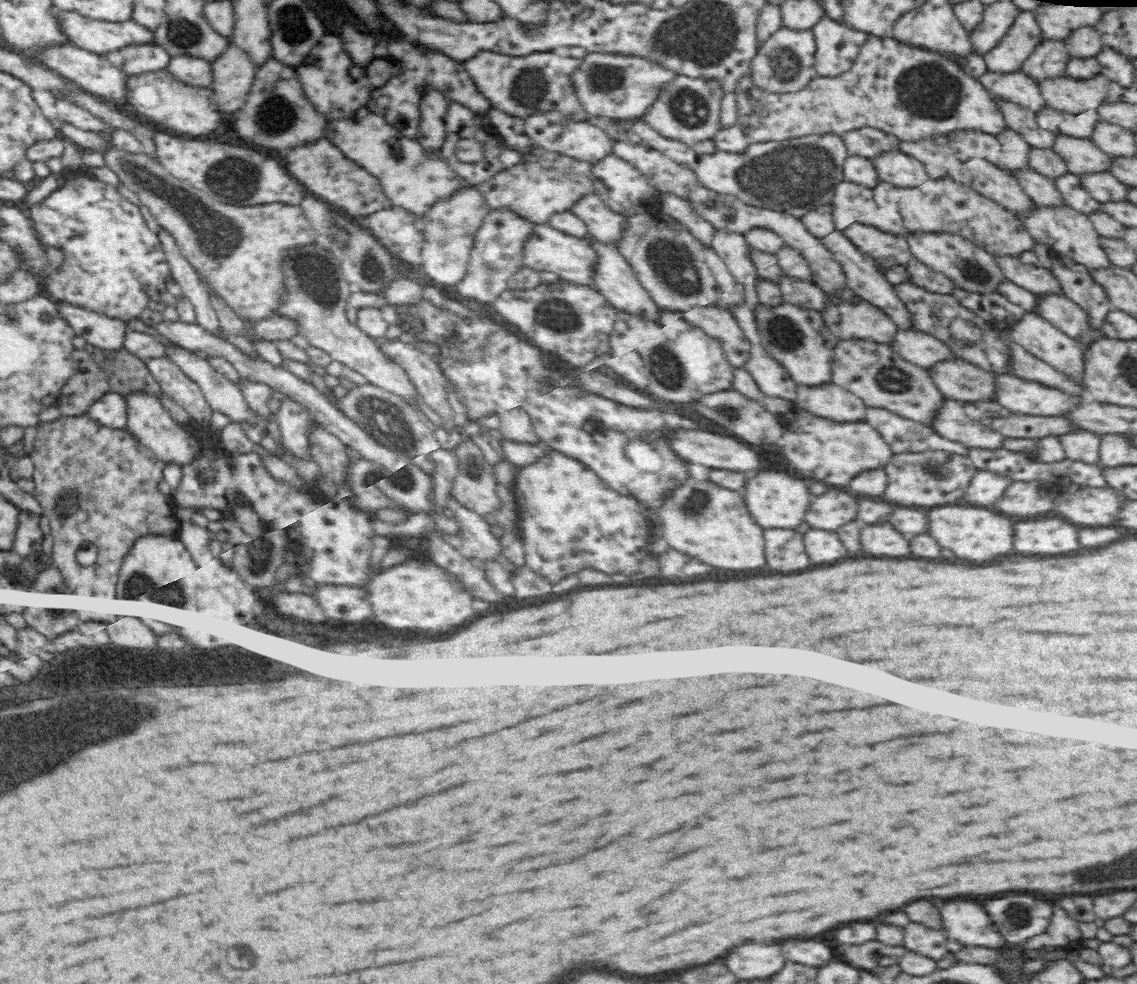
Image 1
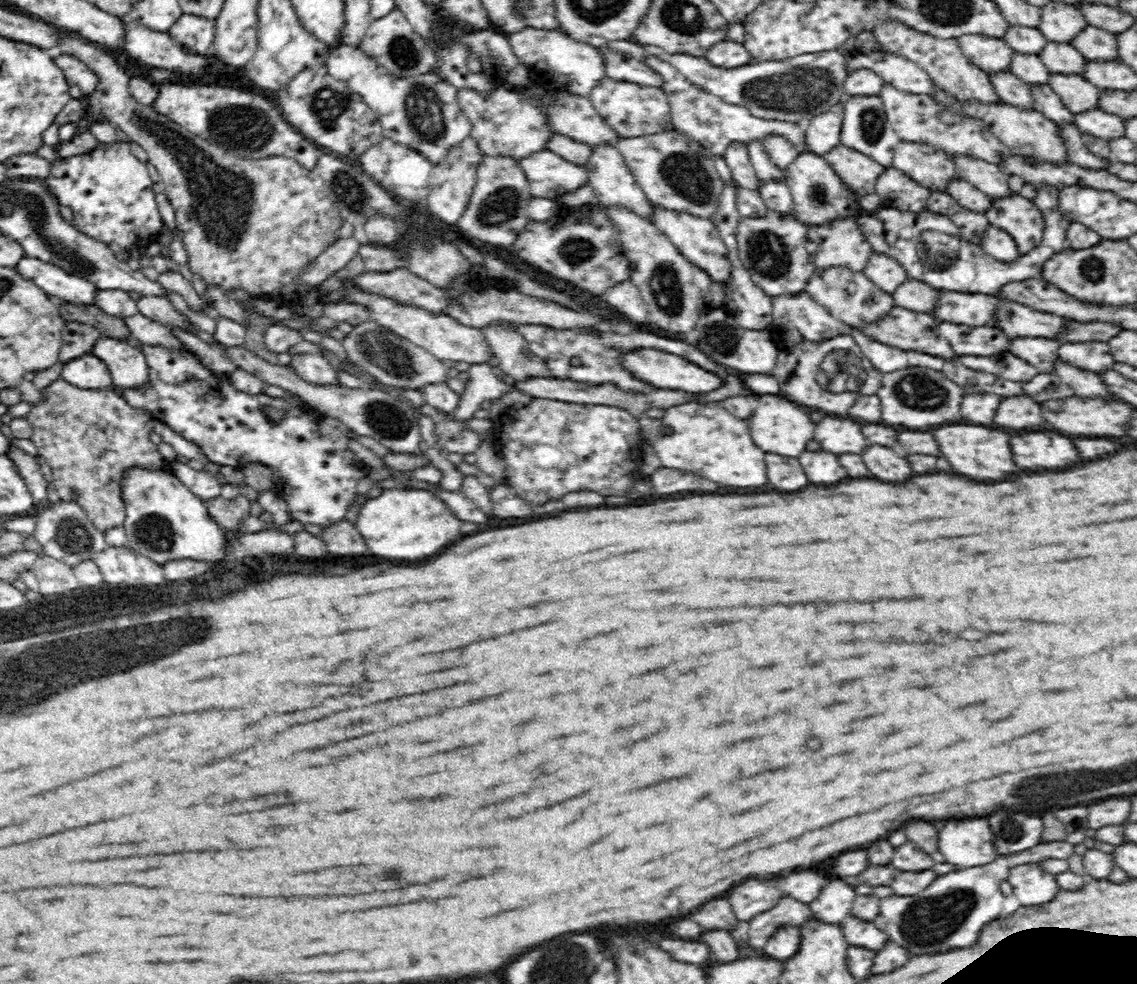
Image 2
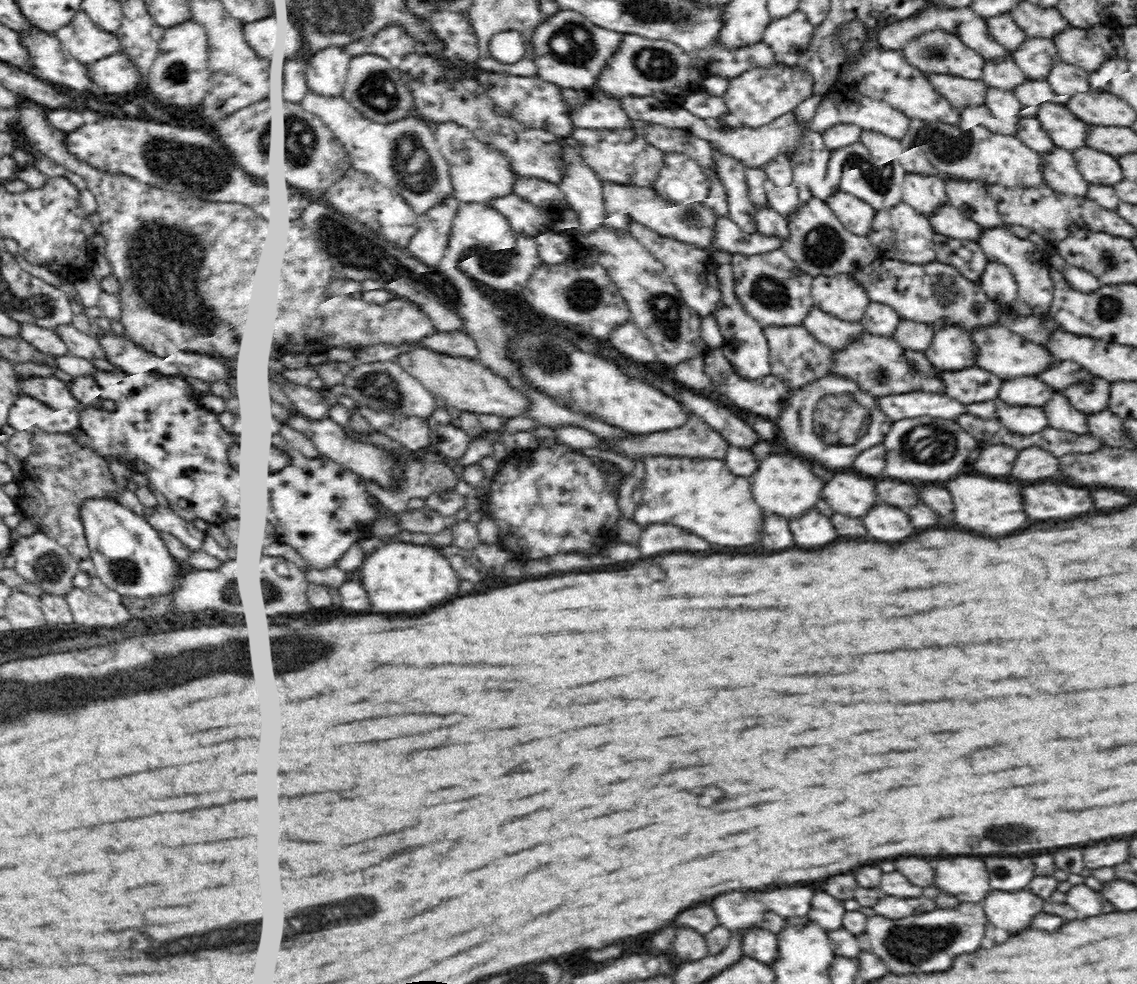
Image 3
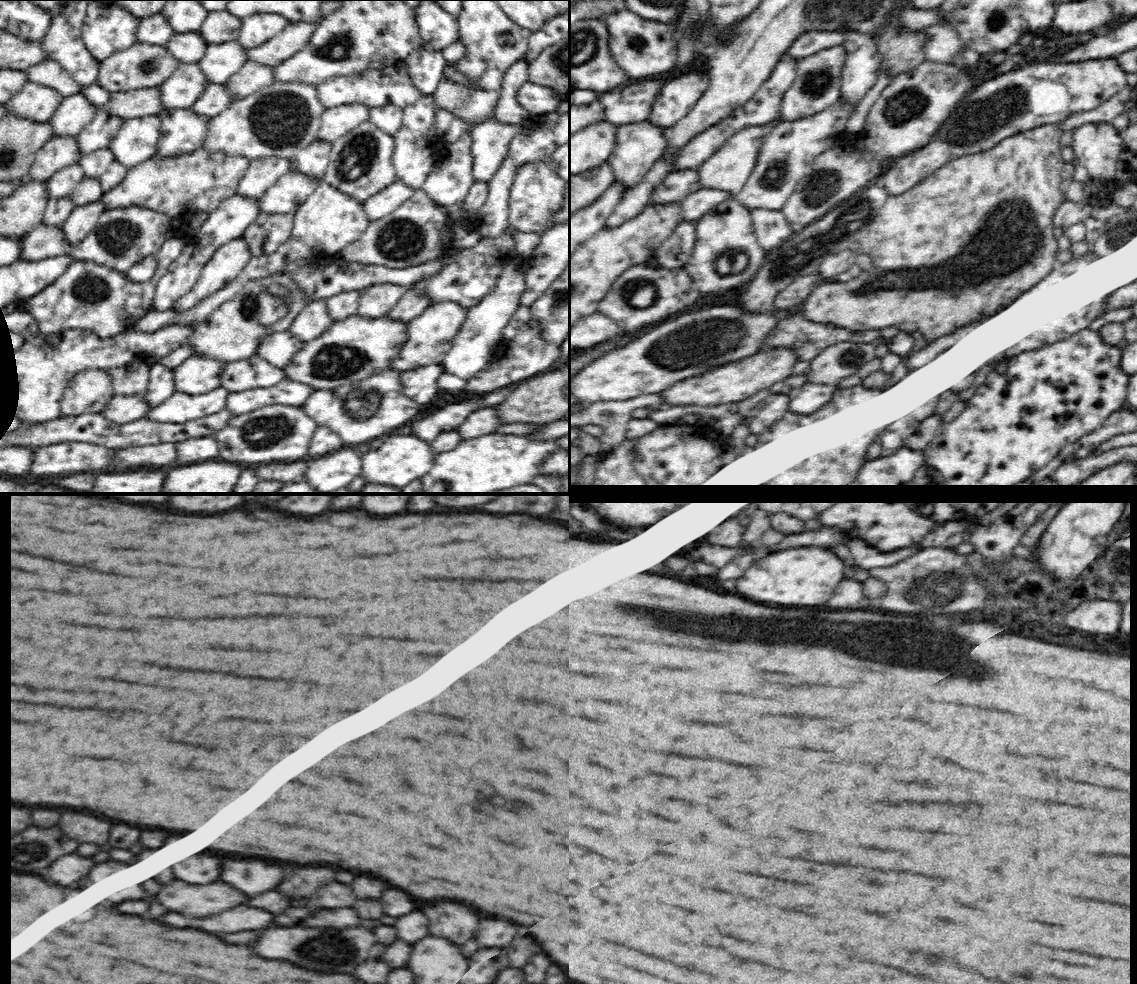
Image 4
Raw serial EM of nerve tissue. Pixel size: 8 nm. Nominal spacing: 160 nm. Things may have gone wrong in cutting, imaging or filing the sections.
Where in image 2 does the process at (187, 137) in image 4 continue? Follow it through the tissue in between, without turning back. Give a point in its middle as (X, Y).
(1078, 152)

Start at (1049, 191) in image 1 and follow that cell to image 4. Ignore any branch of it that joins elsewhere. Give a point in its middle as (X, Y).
(251, 77)

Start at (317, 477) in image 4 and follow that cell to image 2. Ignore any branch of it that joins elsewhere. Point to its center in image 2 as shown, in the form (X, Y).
(835, 436)

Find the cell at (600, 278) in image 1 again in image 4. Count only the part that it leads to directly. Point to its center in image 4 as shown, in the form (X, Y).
(639, 144)

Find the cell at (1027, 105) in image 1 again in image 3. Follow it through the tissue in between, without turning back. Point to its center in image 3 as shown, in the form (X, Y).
(1003, 28)

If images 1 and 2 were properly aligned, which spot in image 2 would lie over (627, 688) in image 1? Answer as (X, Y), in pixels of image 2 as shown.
(621, 582)

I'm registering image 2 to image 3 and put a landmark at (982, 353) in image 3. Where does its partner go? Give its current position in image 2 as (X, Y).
(976, 308)

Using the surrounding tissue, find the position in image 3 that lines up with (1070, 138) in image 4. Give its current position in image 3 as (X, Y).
(99, 197)

